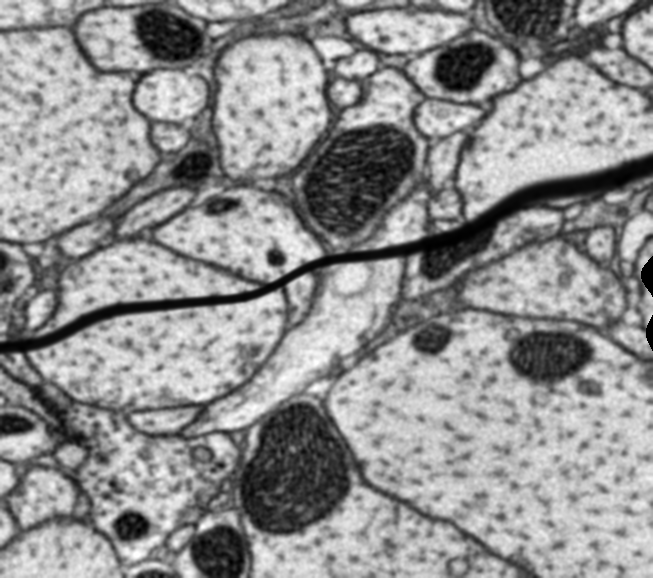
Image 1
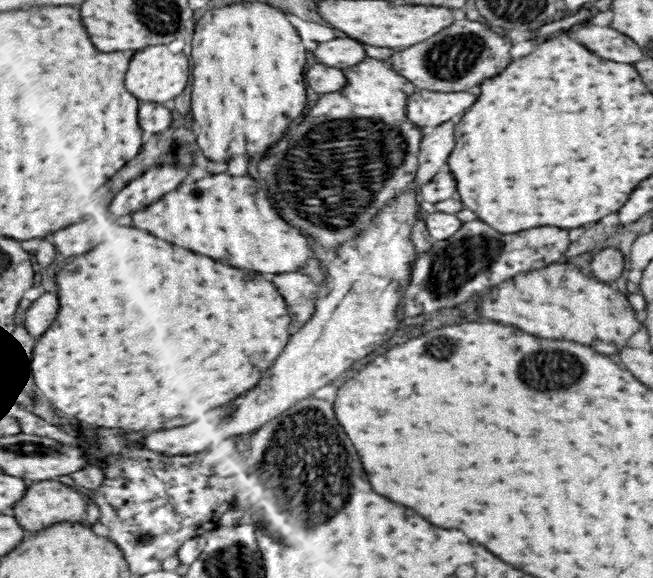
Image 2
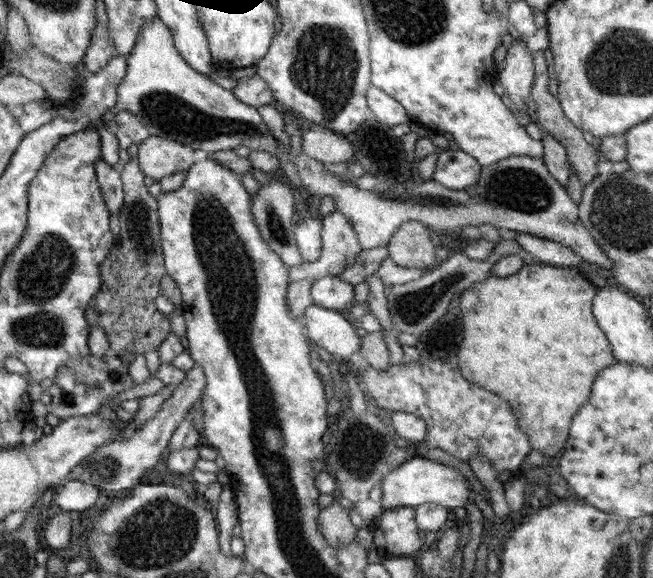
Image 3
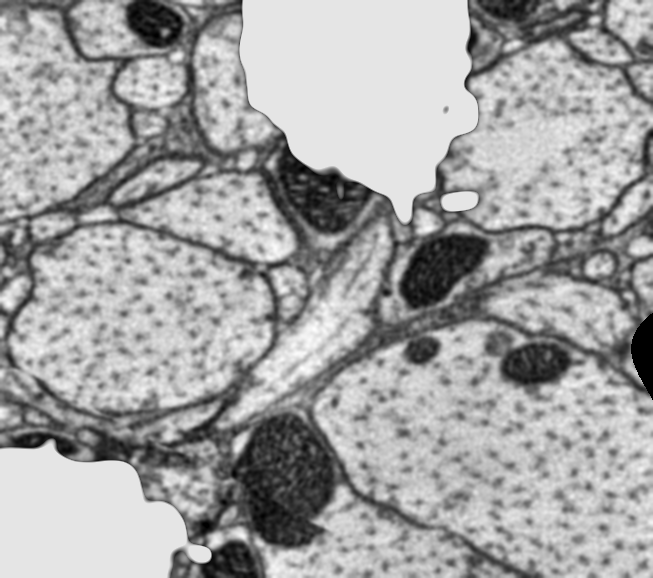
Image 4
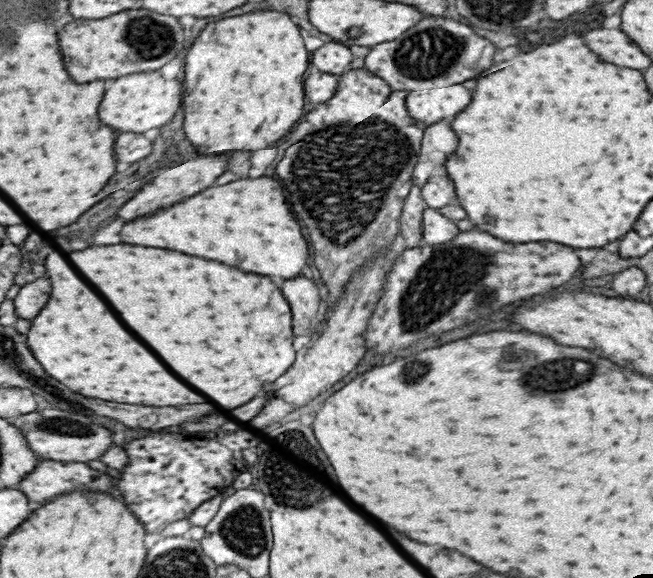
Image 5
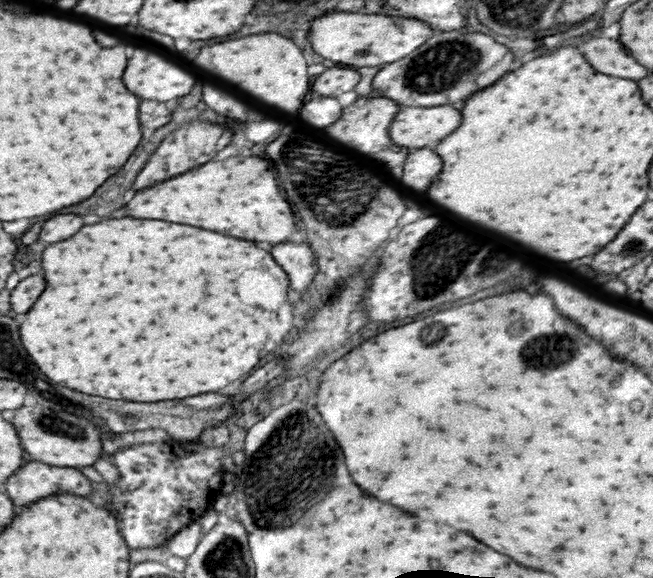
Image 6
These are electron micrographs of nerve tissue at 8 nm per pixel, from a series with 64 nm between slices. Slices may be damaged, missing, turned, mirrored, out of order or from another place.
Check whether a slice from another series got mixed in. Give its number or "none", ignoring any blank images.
3

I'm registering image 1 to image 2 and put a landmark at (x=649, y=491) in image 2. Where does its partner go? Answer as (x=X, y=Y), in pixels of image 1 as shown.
(x=643, y=482)

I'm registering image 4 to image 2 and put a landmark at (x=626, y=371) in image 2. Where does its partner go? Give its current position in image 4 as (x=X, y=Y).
(x=616, y=362)

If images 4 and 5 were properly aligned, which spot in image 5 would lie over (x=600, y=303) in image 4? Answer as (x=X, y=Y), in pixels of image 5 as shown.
(x=634, y=314)

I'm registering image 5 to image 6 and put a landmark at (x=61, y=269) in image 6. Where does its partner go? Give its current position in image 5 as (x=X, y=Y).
(x=62, y=276)

